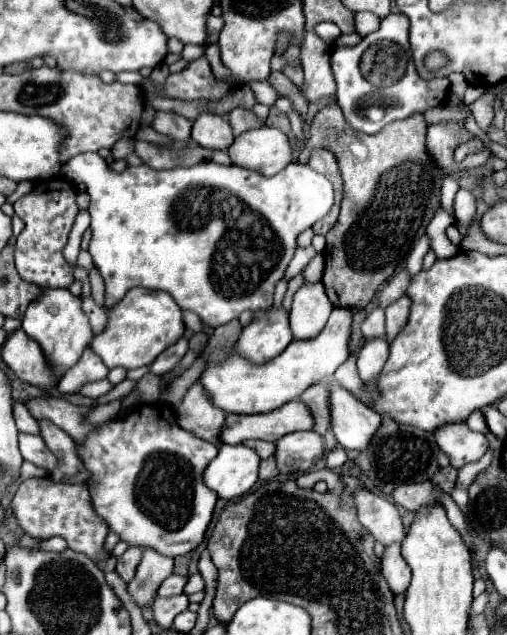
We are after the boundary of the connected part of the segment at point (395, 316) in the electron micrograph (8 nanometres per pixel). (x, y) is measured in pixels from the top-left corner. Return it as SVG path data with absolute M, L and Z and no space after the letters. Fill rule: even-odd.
M407 295L385 309L385 315L387 315L387 341L389 343L407 325L407 321L409 321L409 309L411 309L411 299Z

